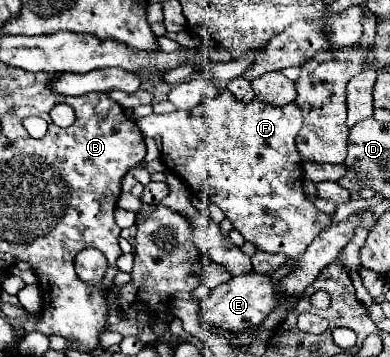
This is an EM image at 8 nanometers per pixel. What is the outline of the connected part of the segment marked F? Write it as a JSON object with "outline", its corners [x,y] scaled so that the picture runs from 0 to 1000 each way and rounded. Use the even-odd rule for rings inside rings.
{"outline":[[[585,249],[559,272],[528,277],[492,311],[446,311],[431,319],[390,317],[354,333],[354,356],[374,384],[415,384],[415,457],[456,490],[508,557],[533,557],[559,574],[590,613],[595,636],[621,653],[631,675],[682,709],[723,709],[744,725],[779,709],[779,697],[815,664],[821,647],[851,630],[851,602],[815,591],[779,541],[779,473],[759,423],[754,389],[774,361],[774,317],[759,289],[723,300],[677,294],[646,277],[636,289],[605,283]]]}

